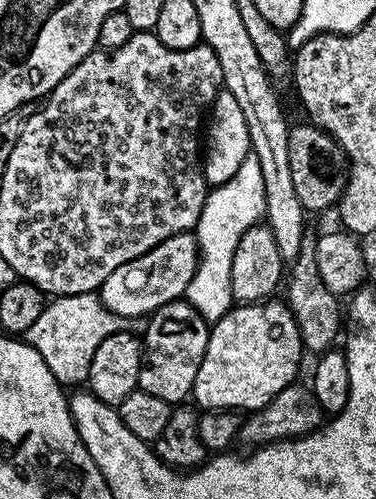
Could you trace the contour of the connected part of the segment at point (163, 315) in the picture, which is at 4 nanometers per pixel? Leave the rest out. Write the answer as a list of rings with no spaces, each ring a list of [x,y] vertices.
[[[182,298],[164,304],[148,317],[145,332],[143,331],[143,355],[139,382],[137,387],[147,394],[155,394],[155,398],[163,398],[171,406],[182,403],[181,400],[190,395],[195,382],[195,374],[199,374],[199,362],[203,362],[203,354],[207,350],[210,325]]]

